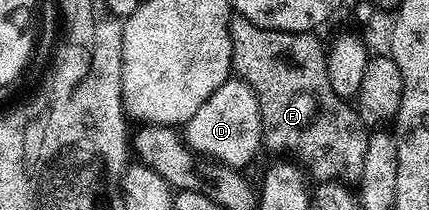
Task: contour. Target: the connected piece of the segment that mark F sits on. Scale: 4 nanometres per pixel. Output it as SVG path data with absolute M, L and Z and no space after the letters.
M240 16L230 17L229 35L233 53L232 73L255 92L261 109L263 127L263 146L267 151L281 154L286 150L288 156L310 179L340 180L349 184L360 179L363 172L363 156L367 156L367 140L370 131L356 109L346 99L340 98L327 80L326 43L320 42L313 32L292 34L282 30L268 30L251 24L251 20Z

